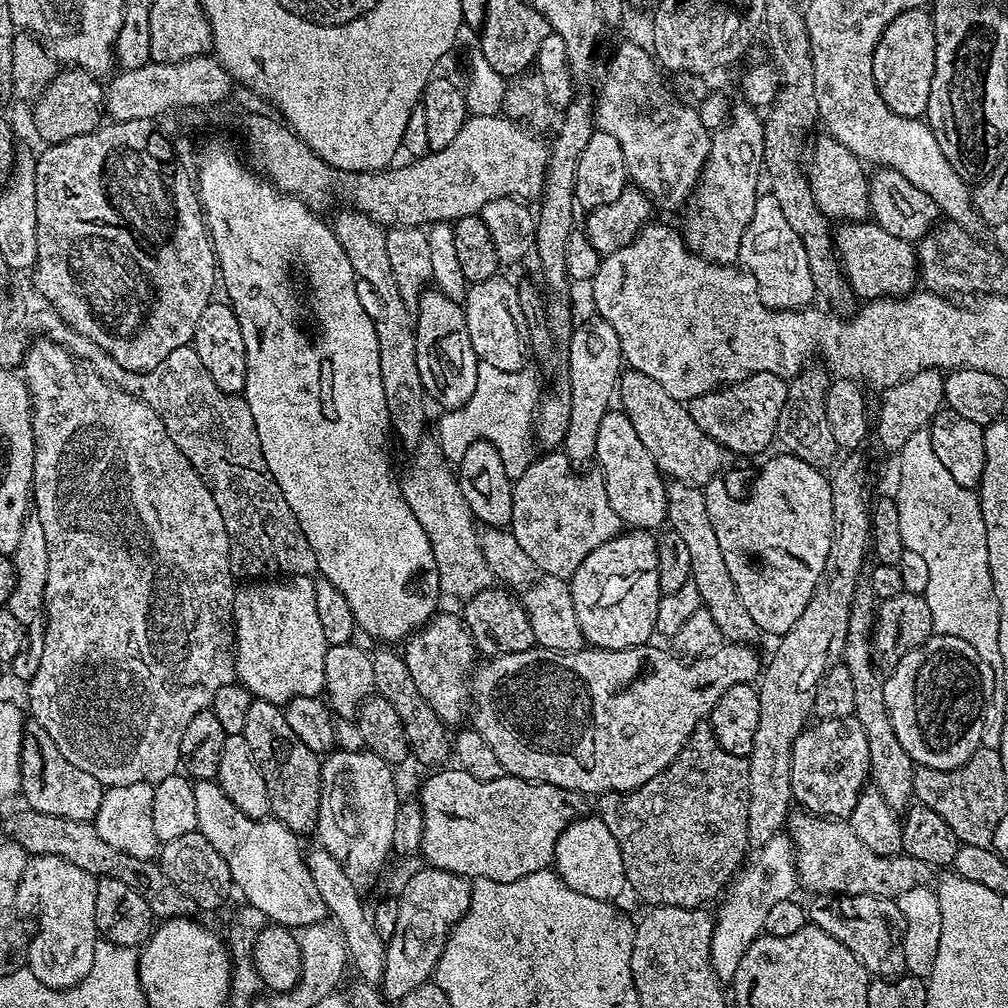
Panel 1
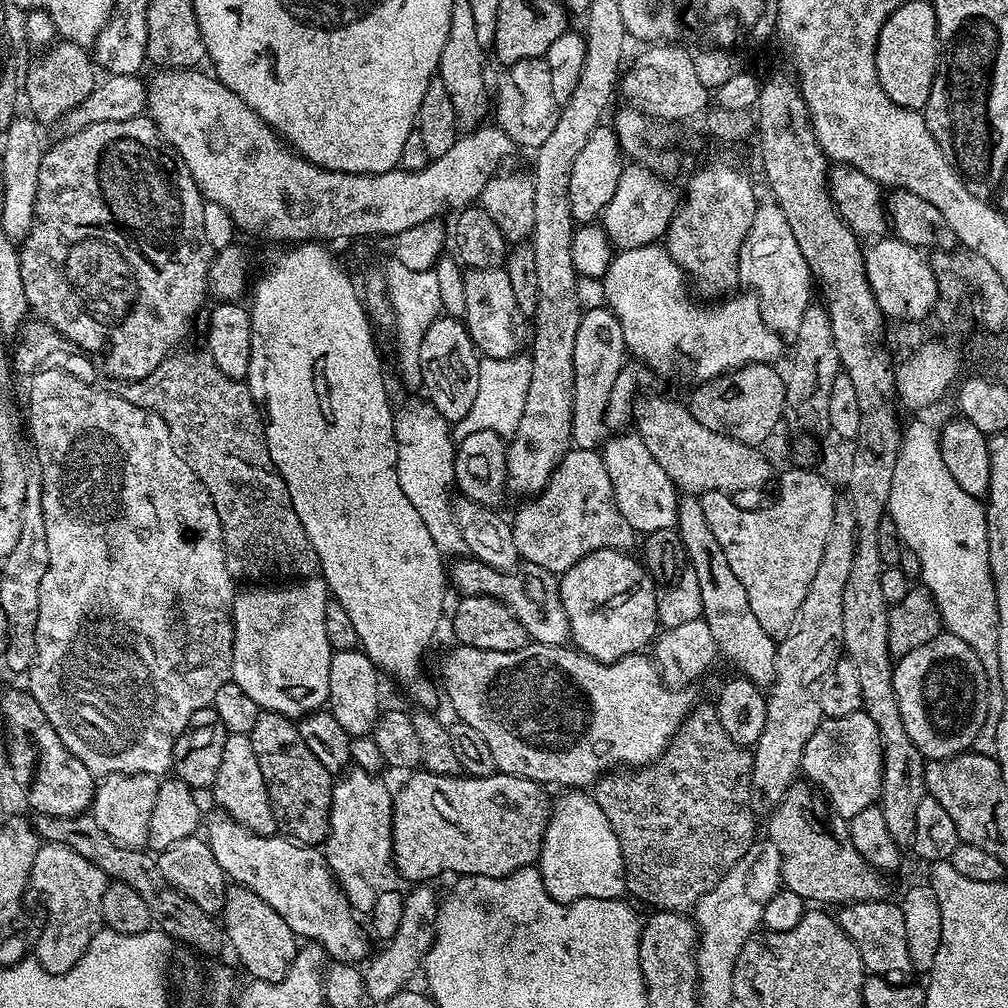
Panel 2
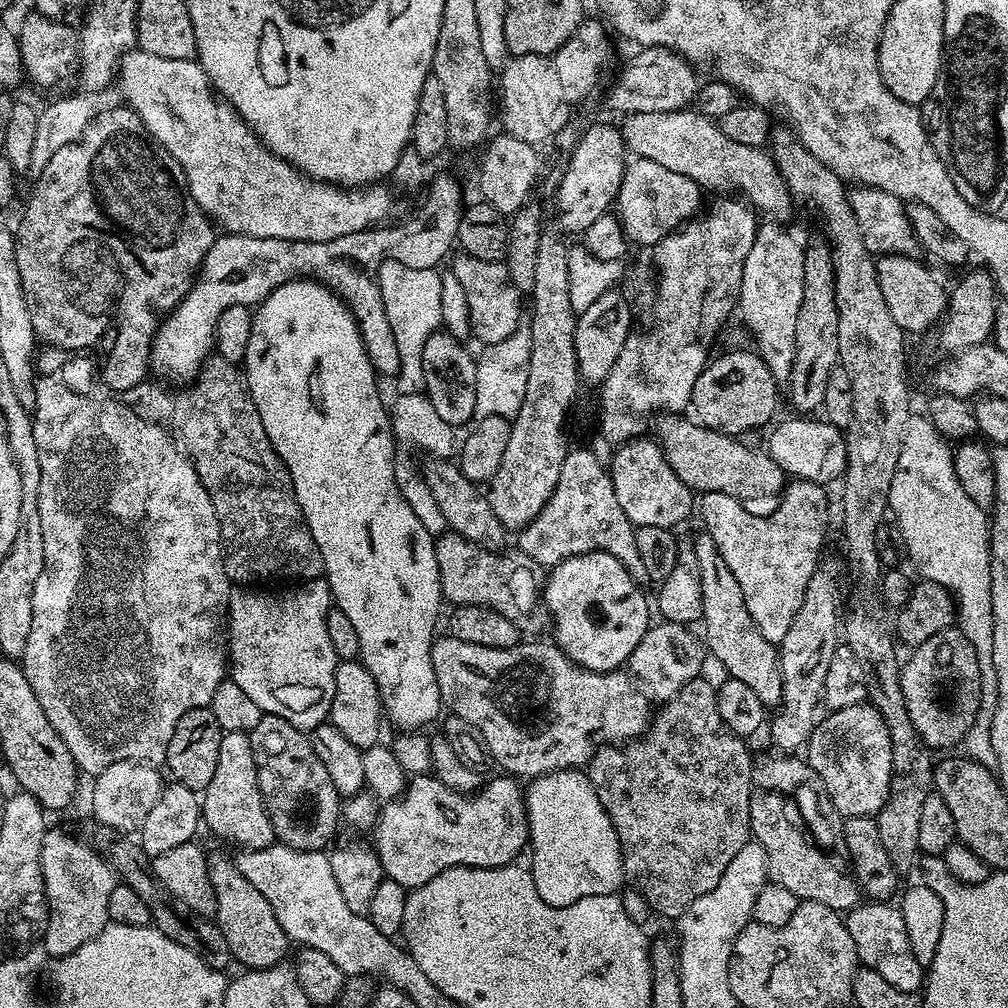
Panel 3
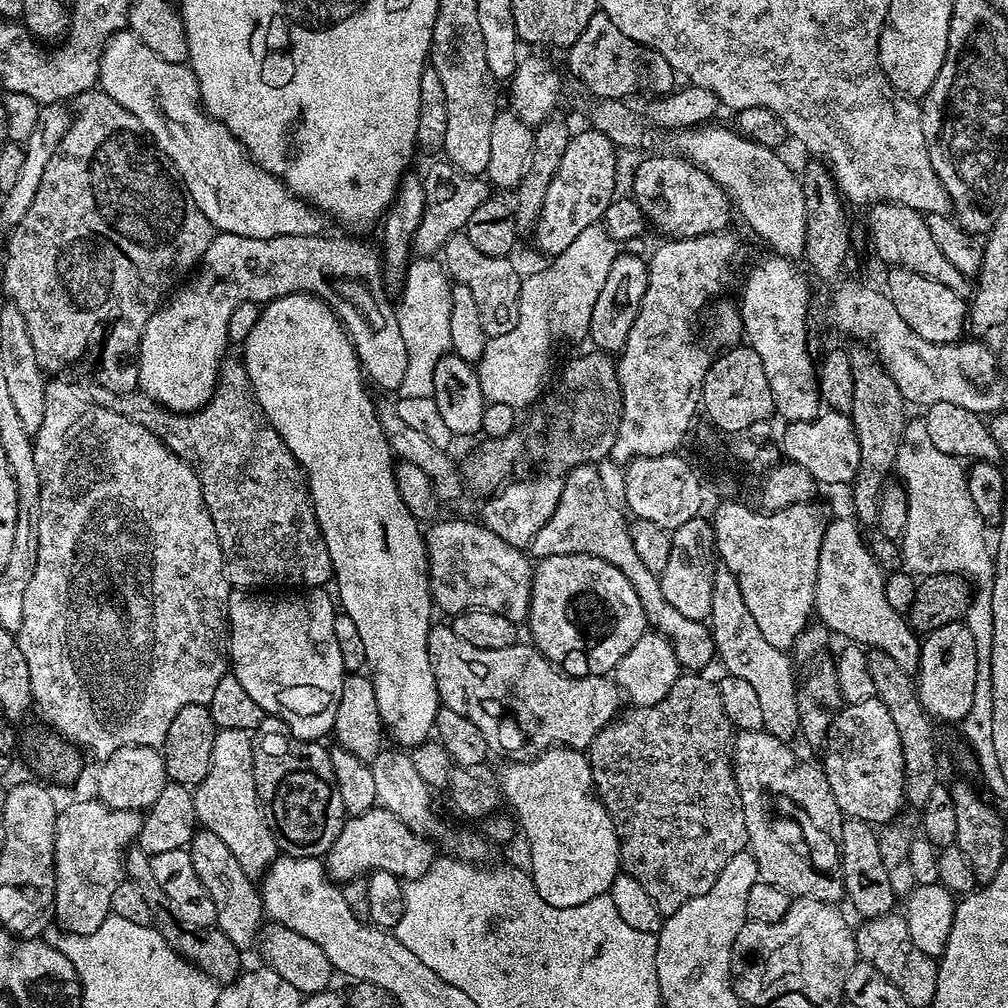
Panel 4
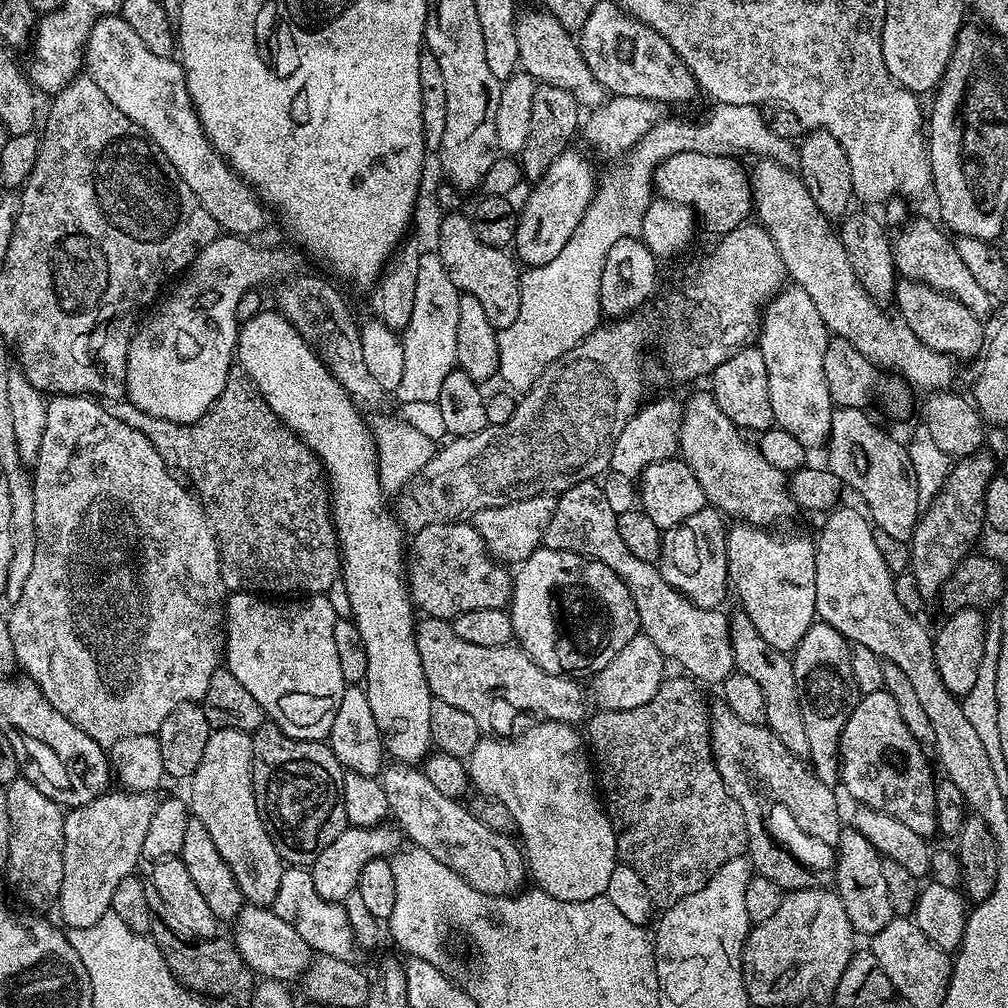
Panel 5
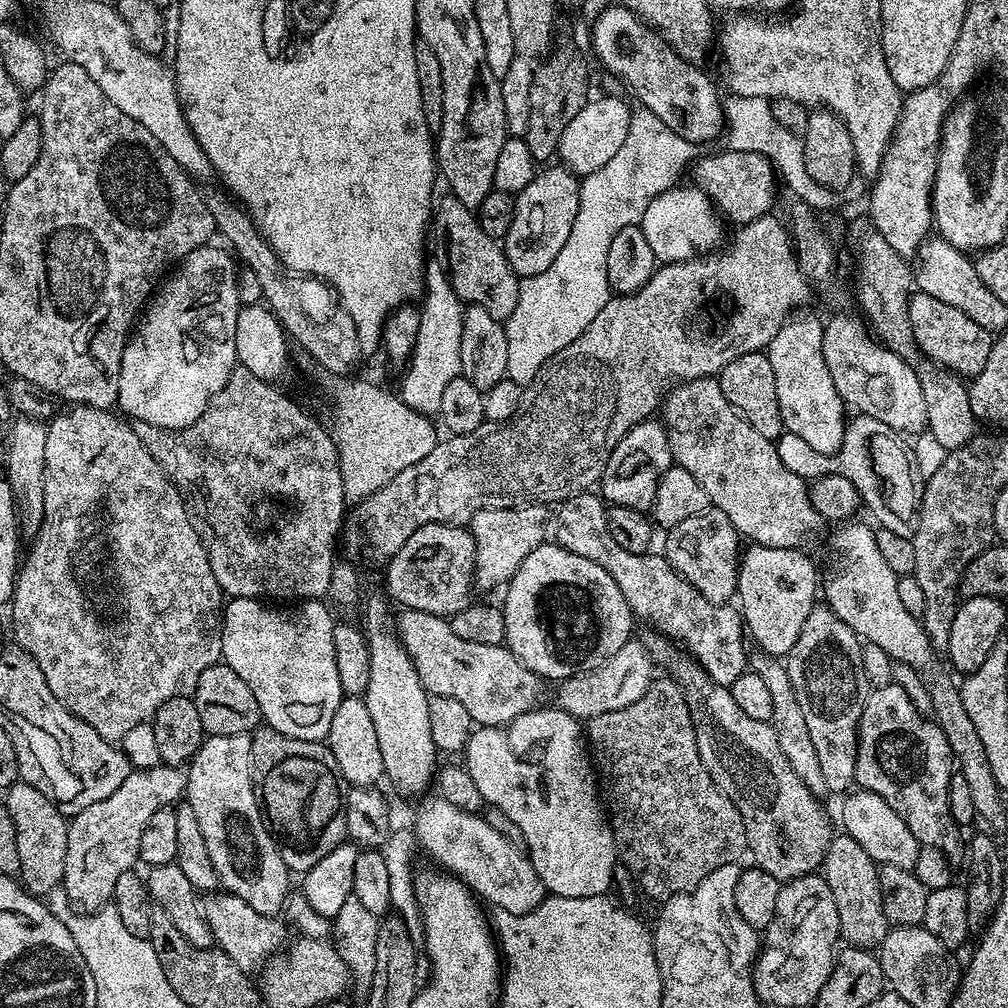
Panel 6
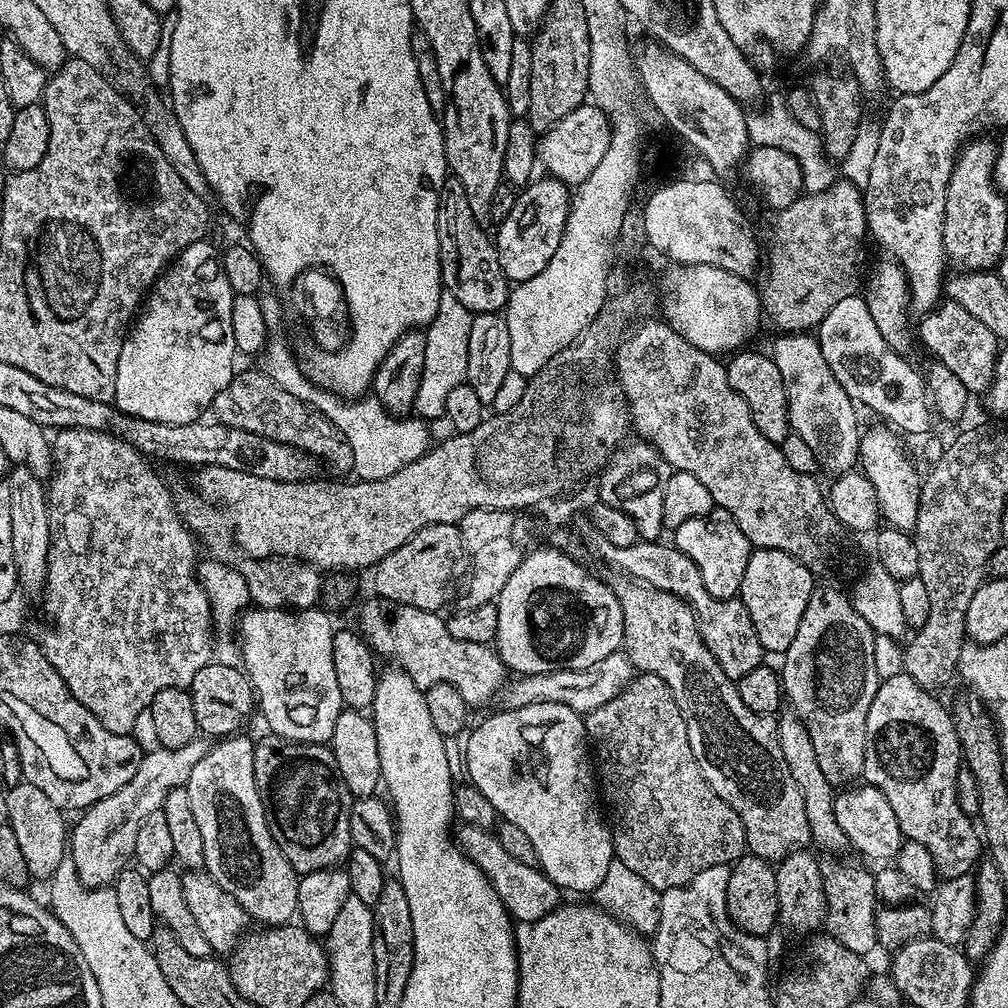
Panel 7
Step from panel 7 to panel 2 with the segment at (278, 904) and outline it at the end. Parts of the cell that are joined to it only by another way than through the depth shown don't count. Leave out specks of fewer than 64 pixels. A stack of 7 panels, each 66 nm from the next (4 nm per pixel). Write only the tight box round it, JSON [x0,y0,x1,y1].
[210,735,277,836]

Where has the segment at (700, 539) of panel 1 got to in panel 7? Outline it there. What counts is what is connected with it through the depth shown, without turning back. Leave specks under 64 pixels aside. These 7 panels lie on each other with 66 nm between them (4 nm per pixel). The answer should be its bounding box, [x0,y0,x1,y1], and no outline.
[776,710,849,854]

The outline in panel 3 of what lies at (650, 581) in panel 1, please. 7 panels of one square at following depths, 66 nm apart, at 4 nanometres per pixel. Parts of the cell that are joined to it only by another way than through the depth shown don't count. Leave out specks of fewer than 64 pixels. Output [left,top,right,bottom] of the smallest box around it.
[542,552,650,672]

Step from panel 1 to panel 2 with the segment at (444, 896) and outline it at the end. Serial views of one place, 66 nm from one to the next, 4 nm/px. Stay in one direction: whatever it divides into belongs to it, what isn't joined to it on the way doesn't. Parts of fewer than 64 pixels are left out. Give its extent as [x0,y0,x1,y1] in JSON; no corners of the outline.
[363,884,438,1004]

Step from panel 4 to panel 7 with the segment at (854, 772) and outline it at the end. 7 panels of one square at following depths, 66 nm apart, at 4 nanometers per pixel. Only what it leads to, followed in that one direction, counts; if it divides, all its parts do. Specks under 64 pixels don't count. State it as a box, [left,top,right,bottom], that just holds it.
[863,671,982,880]

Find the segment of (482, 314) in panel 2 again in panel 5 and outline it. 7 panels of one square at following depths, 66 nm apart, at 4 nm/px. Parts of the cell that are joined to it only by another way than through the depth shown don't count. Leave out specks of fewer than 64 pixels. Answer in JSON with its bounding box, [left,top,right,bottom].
[438,212,510,329]

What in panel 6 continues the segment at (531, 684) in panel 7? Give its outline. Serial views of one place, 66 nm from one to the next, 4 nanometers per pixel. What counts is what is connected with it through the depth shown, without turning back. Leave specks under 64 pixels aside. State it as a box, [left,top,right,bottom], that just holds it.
[555,638,654,722]

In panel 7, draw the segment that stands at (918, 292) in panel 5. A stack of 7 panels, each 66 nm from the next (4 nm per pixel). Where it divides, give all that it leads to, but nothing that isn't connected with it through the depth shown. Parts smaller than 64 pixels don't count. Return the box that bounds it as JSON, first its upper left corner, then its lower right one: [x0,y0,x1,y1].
[918,299,998,394]

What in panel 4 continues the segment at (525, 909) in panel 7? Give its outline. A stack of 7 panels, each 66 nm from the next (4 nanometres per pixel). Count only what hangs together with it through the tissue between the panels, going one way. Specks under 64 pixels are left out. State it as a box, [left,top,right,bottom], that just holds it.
[370,746,488,863]

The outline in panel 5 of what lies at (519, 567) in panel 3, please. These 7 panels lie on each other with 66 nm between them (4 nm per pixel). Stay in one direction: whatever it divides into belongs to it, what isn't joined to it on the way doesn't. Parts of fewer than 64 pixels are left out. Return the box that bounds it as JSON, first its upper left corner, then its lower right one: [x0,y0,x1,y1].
[406,522,514,622]

